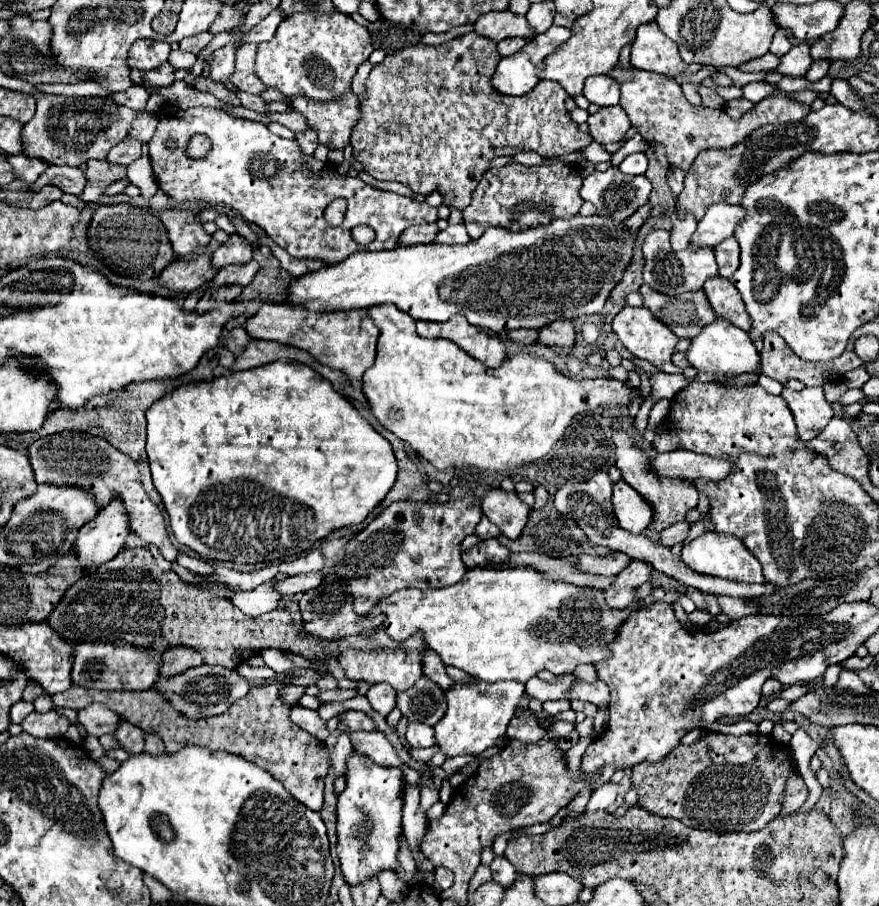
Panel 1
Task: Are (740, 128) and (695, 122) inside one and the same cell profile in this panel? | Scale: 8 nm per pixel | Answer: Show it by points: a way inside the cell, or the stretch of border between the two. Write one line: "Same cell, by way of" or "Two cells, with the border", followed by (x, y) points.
Same cell, by way of (720, 130)

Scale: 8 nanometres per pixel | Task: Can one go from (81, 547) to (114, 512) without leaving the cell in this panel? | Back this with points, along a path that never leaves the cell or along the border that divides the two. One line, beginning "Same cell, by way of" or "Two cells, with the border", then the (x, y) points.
Same cell, by way of (106, 521)

